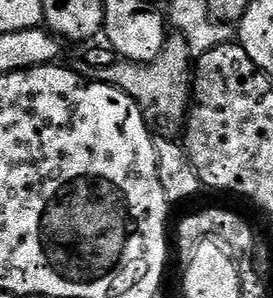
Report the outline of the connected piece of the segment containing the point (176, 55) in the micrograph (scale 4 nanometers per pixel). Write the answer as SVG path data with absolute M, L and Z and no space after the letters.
M169 35L162 54L149 64L117 62L114 66L88 68L86 75L89 80L96 80L100 84L112 84L130 98L134 98L134 102L143 110L149 125L161 137L176 138L183 133L188 118L194 75L194 57L184 36Z

